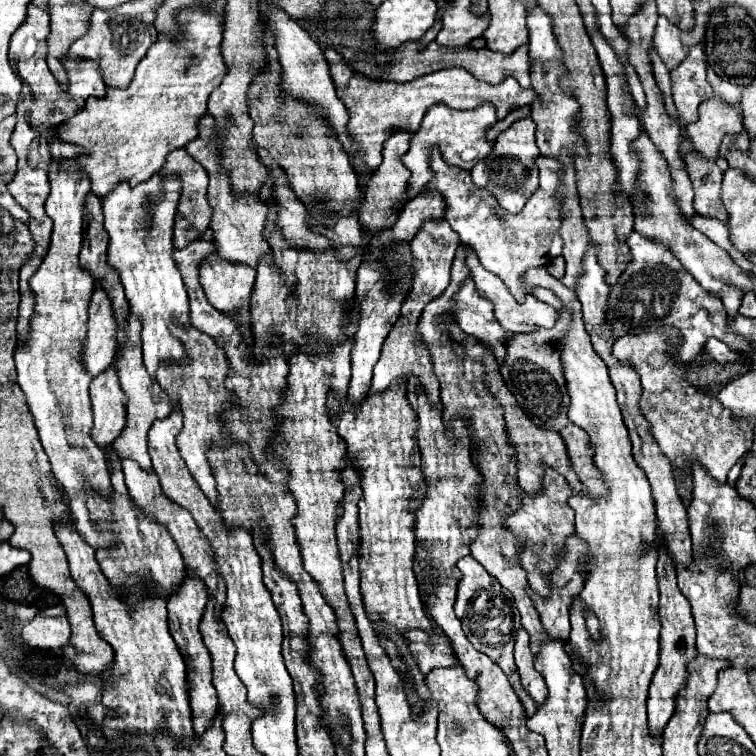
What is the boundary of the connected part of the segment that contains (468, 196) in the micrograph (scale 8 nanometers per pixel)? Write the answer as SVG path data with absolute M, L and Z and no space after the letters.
M433 148L431 154L431 170L435 172L435 176L425 190L437 190L443 194L447 202L445 220L459 234L463 244L471 244L481 264L507 284L515 300L523 302L531 294L537 300L551 304L553 308L561 308L559 298L555 298L551 290L527 288L527 284L521 282L525 270L535 266L547 266L553 258L562 254L564 245L563 239L559 236L559 198L555 196L555 192L559 190L559 176L555 176L555 168L559 168L559 164L555 164L555 160L547 160L547 156L539 156L537 168L539 188L531 194L531 198L519 214L511 214L499 208L495 196L483 192L483 188L475 188L471 174L459 166L447 164L441 158L439 148Z

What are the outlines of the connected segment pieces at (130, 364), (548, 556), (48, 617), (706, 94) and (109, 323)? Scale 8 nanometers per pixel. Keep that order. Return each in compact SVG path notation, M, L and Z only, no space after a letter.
M127 316L127 344L123 344L123 352L119 352L119 380L121 388L127 394L127 422L119 438L111 444L119 458L133 458L143 468L151 468L151 458L147 452L147 430L155 420L161 420L171 412L171 400L161 390L159 382L147 376L147 368L143 368L143 356L139 352L139 320L135 316Z
M547 468L543 490L537 496L525 494L523 508L519 512L515 512L513 516L505 518L507 530L513 532L515 536L519 536L521 540L525 540L519 558L521 558L523 568L527 570L529 586L533 588L533 592L537 592L537 596L547 596L547 580L551 576L551 568L555 568L557 558L563 550L563 540L567 536L571 536L571 532L575 532L573 530L575 512L571 512L571 506L567 504L571 494L573 492L571 492L571 486L567 484L567 480L553 468Z
M63 604L41 610L21 632L25 644L33 648L61 648L71 636L71 626Z
M703 44L693 46L689 56L679 64L679 68L671 70L671 86L679 120L683 120L683 124L695 122L699 118L699 104L713 98L713 88L705 78Z
M95 284L89 304L87 326L89 332L83 348L83 364L91 376L97 376L115 360L115 320L111 320L111 300L107 300L107 292L103 292L99 284Z

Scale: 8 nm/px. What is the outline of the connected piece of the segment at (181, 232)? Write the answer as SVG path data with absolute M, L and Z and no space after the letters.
M185 148L173 150L167 156L165 166L161 168L163 174L179 174L182 184L181 198L179 198L179 206L177 206L177 214L175 214L175 236L173 236L173 244L175 248L183 248L183 244L189 244L191 240L197 240L203 236L203 232L209 228L209 220L211 220L211 206L207 202L207 172L197 160L193 160Z

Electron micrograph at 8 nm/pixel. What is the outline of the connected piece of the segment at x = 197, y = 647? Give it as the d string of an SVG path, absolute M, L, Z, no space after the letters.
M187 574L183 576L183 584L179 584L179 592L175 592L175 596L171 596L171 600L167 600L169 630L189 666L191 710L193 710L193 726L195 726L197 736L201 736L207 730L207 726L211 726L211 720L217 710L217 696L215 696L215 688L211 684L211 656L209 656L209 652L203 644L201 632L199 632L199 622L203 618L207 600L209 600L207 588L203 588L203 584L199 584L199 580L191 580Z

